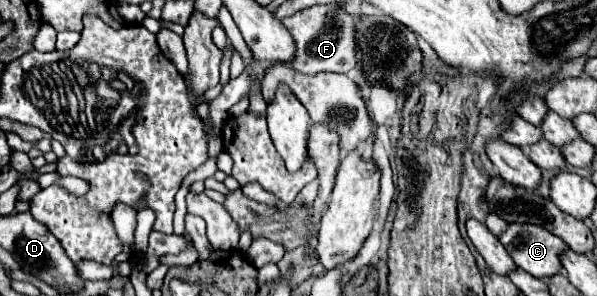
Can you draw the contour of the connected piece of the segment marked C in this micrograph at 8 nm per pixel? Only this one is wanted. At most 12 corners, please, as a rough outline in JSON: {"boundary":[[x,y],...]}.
{"boundary":[[510,224],[500,242],[536,278],[562,272],[566,242],[544,226]]}

